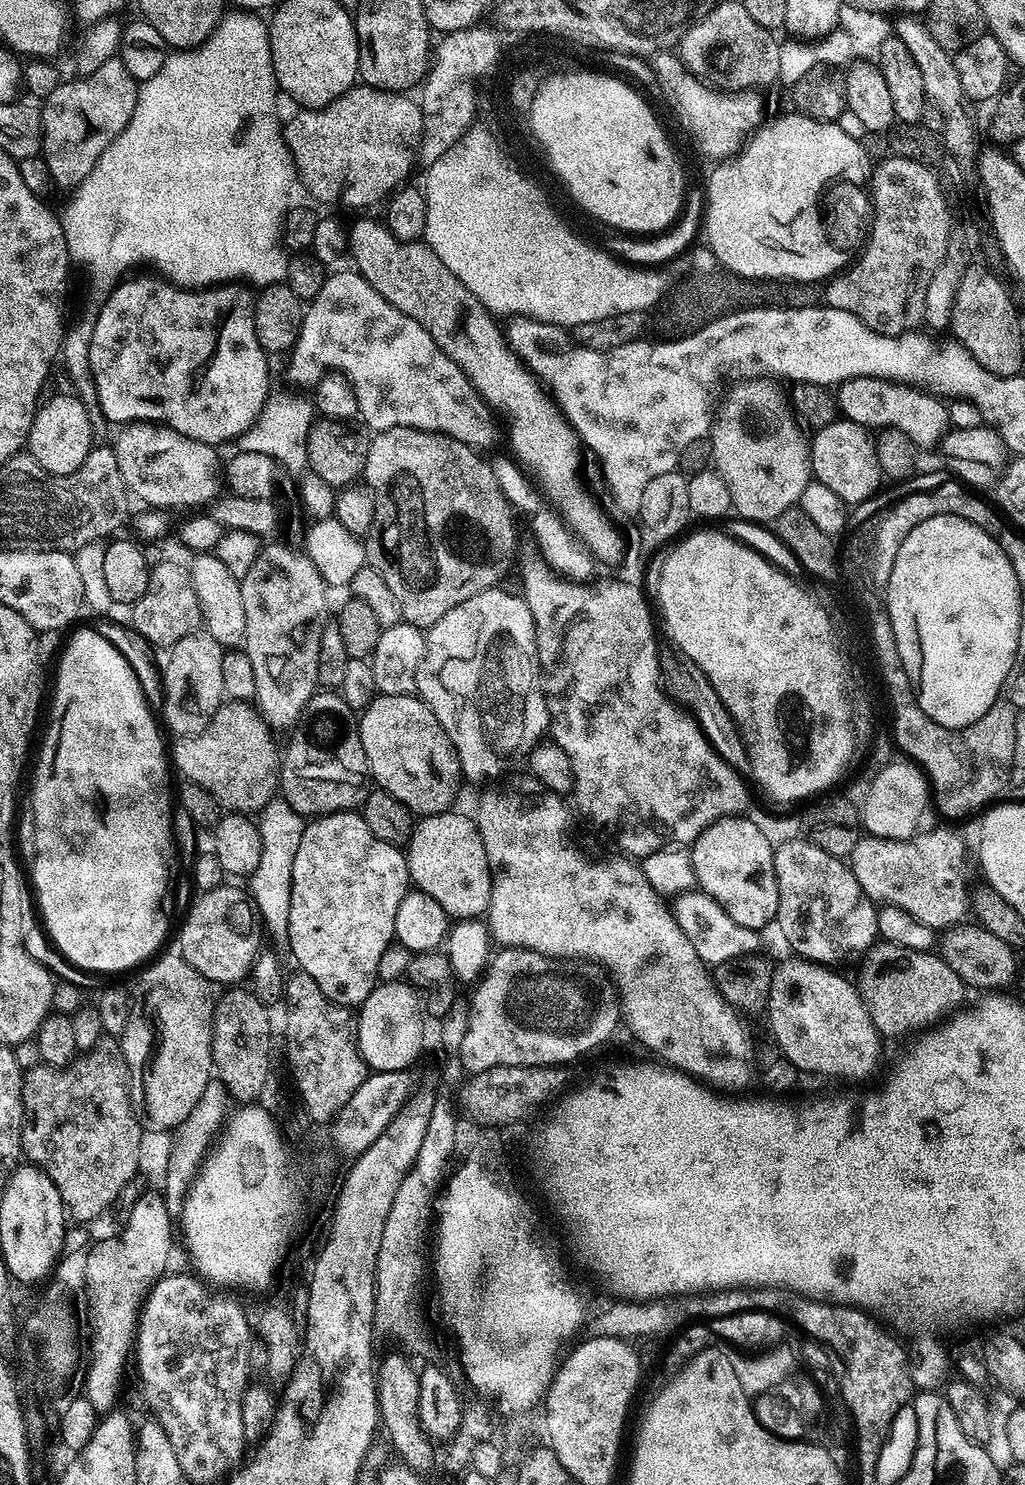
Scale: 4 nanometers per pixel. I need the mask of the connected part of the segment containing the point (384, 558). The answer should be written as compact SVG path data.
M391 428L385 432L377 432L371 437L364 463L363 483L369 492L372 493L374 502L374 522L366 537L367 563L380 575L382 583L388 587L390 595L396 599L400 607L403 623L412 624L421 630L431 628L442 614L454 610L466 598L474 598L474 594L482 594L486 590L497 587L500 579L512 568L516 560L516 519L517 513L512 504L507 500L499 486L497 478L494 478L494 470L487 459L483 460L477 449L466 446L454 438L444 436L441 432L423 432L417 428Z

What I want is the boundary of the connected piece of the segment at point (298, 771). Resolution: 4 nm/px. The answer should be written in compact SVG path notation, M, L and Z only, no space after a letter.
M320 690L310 698L302 710L296 727L291 729L288 749L283 749L278 764L278 792L289 806L305 818L329 816L332 812L351 812L359 809L370 791L370 773L366 762L366 750L362 750L360 729L354 709L335 691Z

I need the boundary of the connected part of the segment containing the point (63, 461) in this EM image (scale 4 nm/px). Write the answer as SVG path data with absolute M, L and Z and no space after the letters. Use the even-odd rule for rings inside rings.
M58 394L37 407L36 417L28 431L26 452L35 458L42 470L59 476L74 474L74 470L86 462L93 447L92 420L88 417L87 406L78 397Z

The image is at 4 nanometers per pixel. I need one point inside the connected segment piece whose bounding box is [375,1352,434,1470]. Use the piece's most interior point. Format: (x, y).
(397, 1396)

